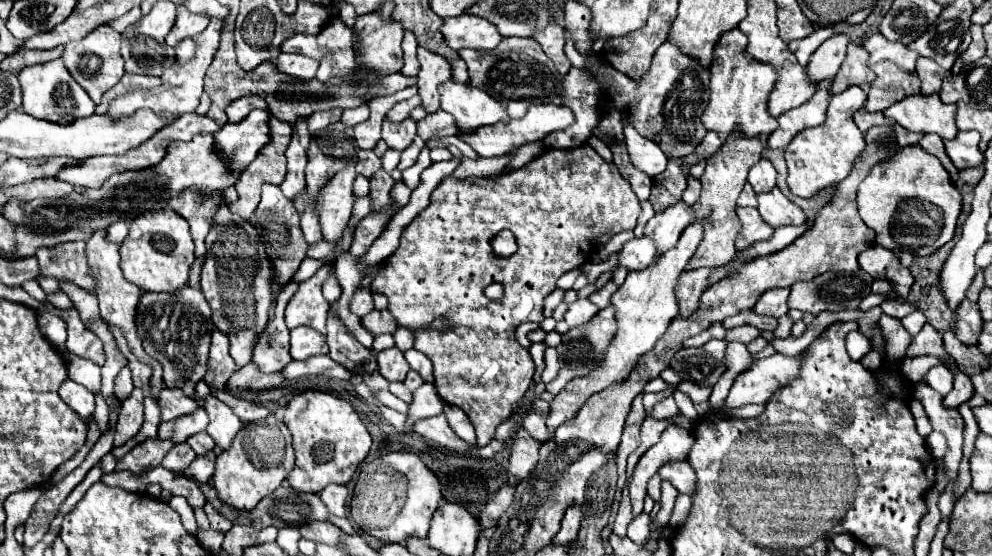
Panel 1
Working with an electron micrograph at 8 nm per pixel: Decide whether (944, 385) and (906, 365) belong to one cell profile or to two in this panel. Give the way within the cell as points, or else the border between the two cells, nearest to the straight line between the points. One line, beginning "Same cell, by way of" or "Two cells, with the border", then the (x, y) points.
Two cells, with the border (924, 381), (928, 371), (932, 369), (932, 367), (938, 365), (946, 365), (951, 368)

